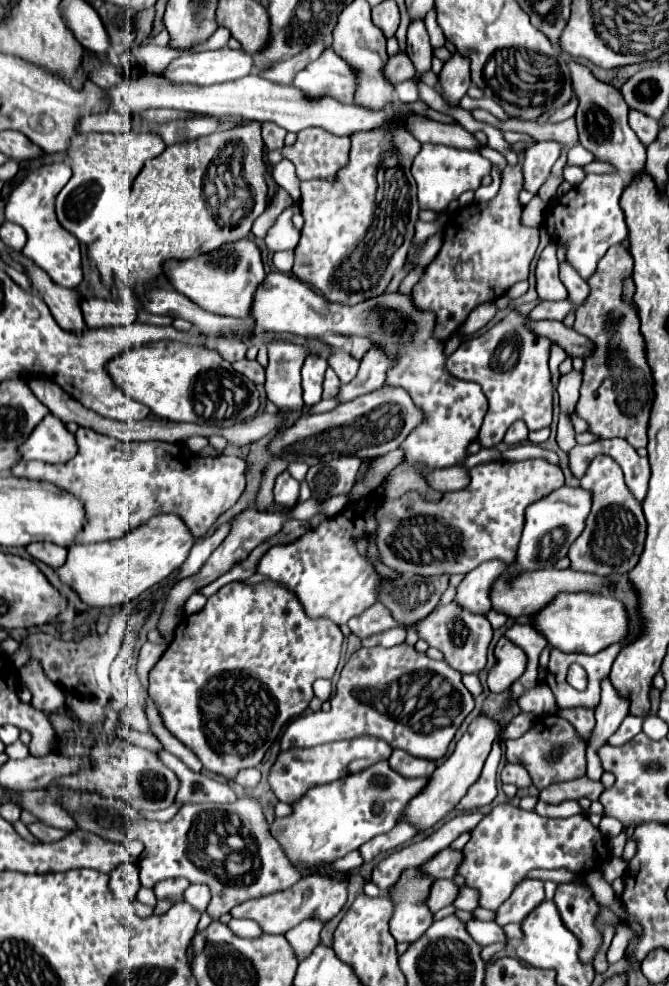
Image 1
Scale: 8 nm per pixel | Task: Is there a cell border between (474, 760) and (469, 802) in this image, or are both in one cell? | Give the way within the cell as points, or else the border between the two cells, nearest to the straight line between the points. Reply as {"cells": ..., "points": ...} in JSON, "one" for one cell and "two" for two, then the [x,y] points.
{"cells":"two","points":[[457,808],[458,803],[468,792],[468,789],[480,778],[492,745],[495,743],[496,737],[499,736]]}

